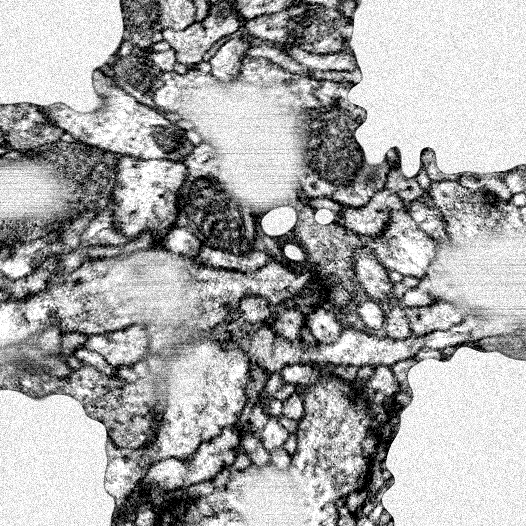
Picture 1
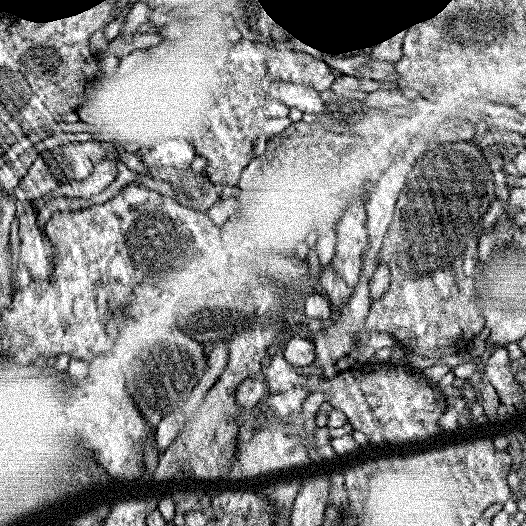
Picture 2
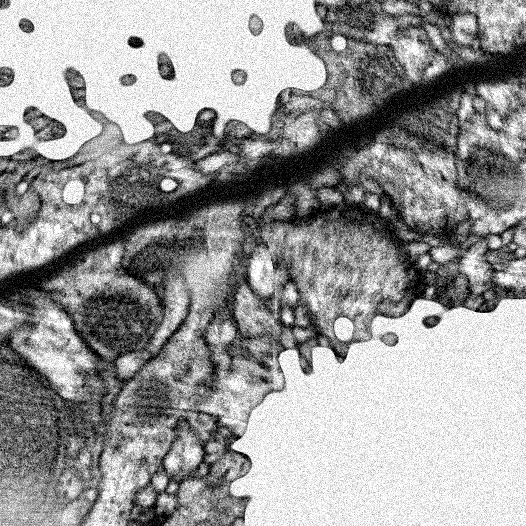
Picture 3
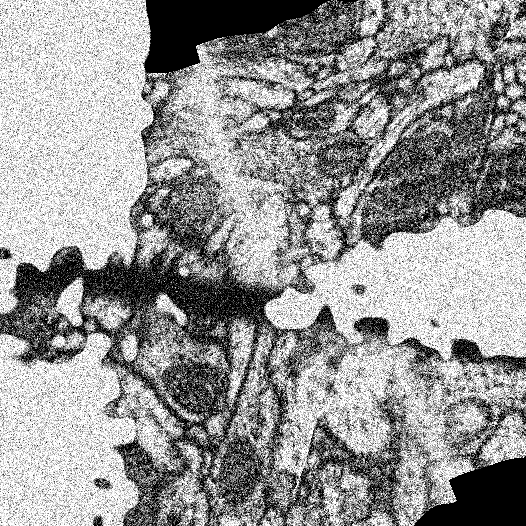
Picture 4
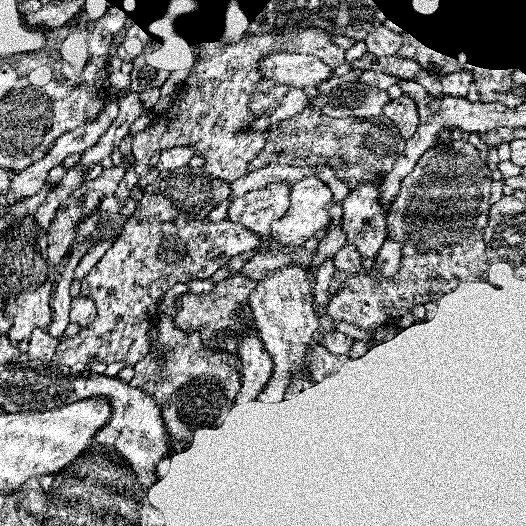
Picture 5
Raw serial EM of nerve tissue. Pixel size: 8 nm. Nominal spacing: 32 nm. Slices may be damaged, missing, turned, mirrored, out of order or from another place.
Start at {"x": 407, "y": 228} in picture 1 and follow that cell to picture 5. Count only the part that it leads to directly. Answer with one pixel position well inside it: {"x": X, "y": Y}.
{"x": 307, "y": 215}

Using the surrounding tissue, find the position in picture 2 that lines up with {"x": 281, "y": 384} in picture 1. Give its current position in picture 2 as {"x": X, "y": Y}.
{"x": 314, "y": 416}

